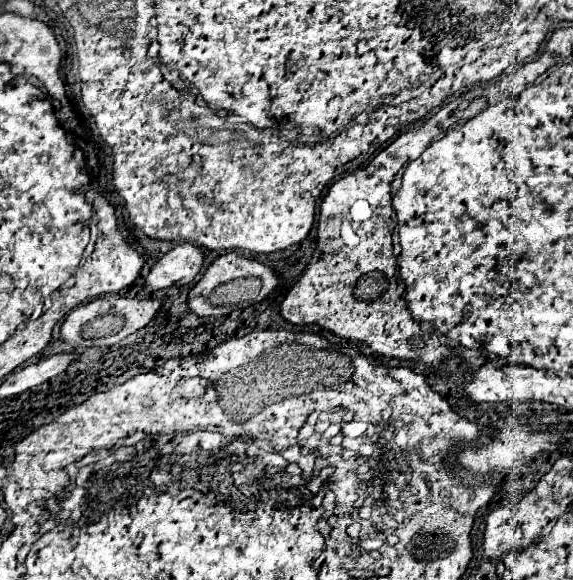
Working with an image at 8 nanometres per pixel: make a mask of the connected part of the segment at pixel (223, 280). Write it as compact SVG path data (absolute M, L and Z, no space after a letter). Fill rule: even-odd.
M234 252L218 256L202 274L200 282L196 282L188 292L188 312L194 312L202 318L220 318L228 316L234 310L252 306L260 300L264 300L278 284L278 276L264 264L256 260L242 258Z

